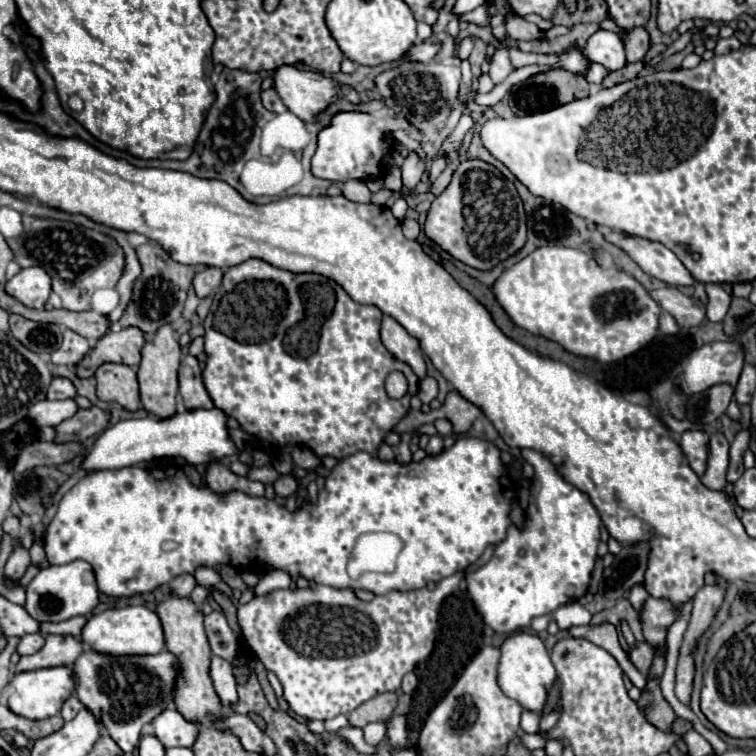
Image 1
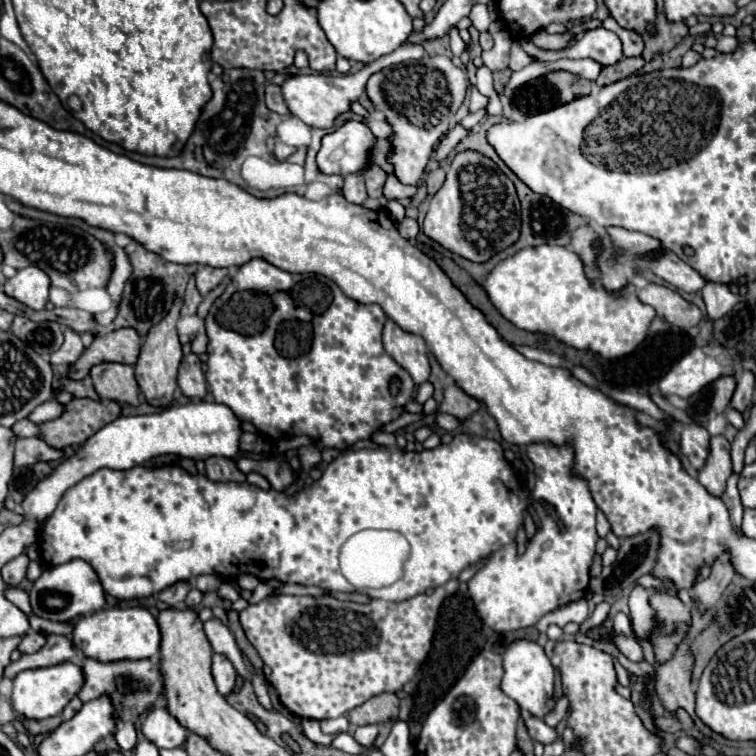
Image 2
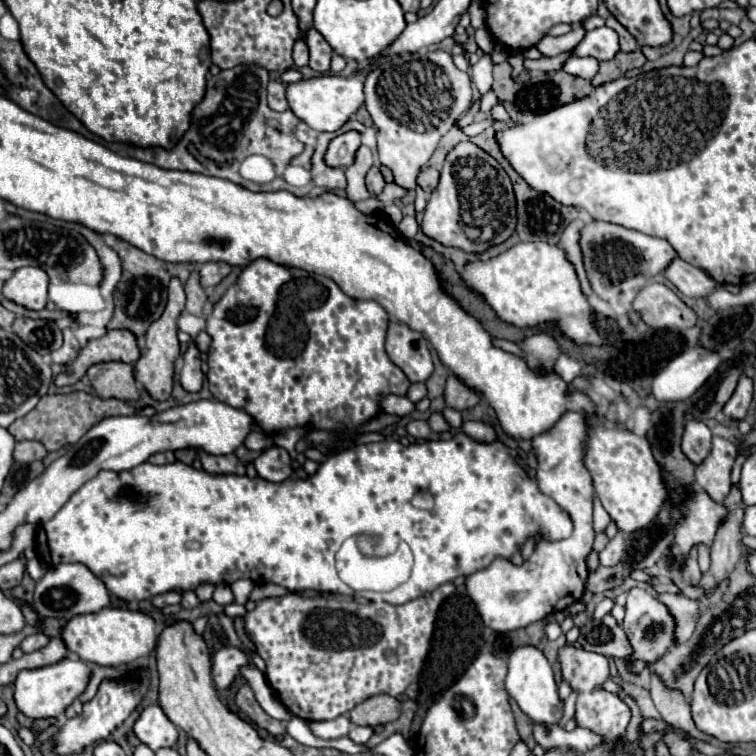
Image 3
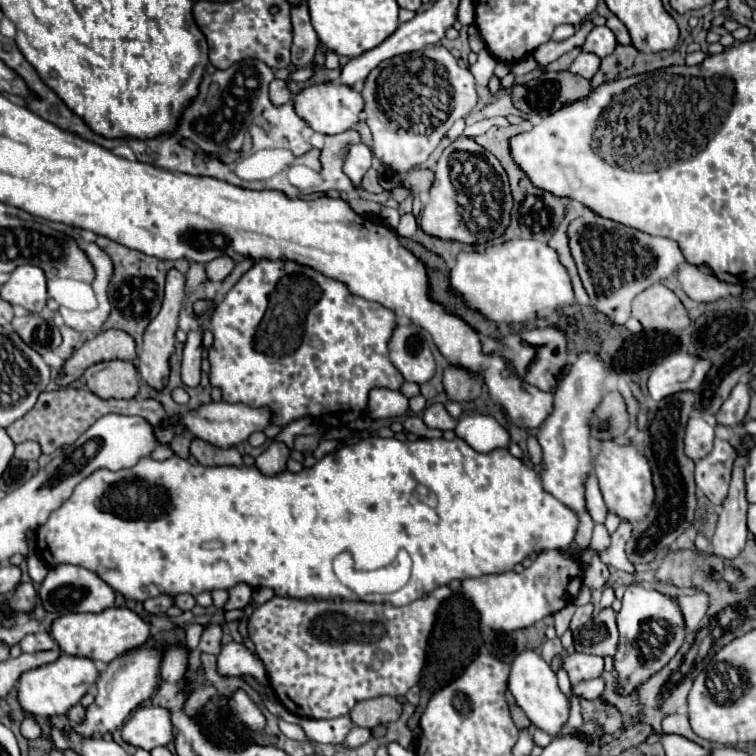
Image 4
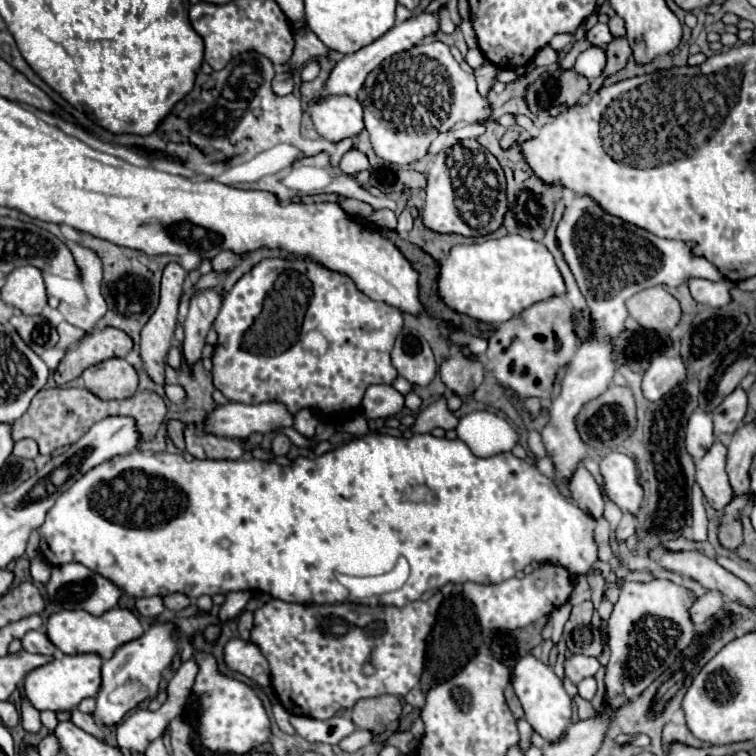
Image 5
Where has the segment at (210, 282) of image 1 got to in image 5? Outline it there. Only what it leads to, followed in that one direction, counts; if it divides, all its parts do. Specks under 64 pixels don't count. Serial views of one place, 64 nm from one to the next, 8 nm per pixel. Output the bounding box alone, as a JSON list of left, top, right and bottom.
[212,250,238,272]

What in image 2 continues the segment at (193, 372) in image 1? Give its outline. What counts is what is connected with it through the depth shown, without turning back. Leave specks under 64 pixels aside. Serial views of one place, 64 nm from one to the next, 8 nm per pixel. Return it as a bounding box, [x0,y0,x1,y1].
[178,352,208,400]

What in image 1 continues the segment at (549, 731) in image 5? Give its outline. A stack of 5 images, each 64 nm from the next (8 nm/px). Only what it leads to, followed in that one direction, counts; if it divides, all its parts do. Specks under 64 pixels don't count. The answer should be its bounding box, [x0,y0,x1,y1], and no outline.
[498,632,556,714]

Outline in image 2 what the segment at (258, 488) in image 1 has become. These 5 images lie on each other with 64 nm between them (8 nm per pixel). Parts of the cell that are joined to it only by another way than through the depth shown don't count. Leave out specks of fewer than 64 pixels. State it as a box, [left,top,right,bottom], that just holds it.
[204,456,246,482]

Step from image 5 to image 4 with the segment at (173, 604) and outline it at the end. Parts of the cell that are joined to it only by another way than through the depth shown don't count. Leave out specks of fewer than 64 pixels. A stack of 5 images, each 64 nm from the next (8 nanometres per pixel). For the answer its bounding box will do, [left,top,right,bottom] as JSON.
[174,594,196,612]

